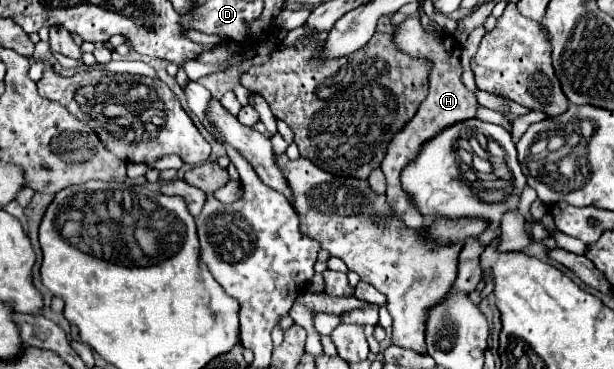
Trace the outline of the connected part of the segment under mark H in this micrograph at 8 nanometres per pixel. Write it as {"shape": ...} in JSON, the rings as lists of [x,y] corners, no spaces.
{"shape":[[[408,17],[406,21],[402,21],[394,35],[396,35],[396,45],[404,53],[408,53],[412,57],[428,57],[434,63],[432,75],[430,75],[428,97],[418,107],[418,113],[412,117],[412,121],[400,133],[396,133],[396,137],[388,145],[388,153],[382,161],[382,171],[388,181],[388,191],[386,191],[388,203],[392,205],[394,213],[406,223],[406,227],[418,229],[424,225],[424,217],[422,217],[422,213],[416,213],[416,209],[412,209],[412,201],[408,201],[408,193],[404,193],[404,189],[400,185],[400,173],[402,173],[404,165],[408,165],[408,161],[412,161],[412,157],[416,157],[416,153],[420,153],[422,145],[428,143],[432,137],[436,137],[436,133],[444,131],[448,125],[456,125],[460,121],[474,119],[476,109],[478,109],[478,101],[476,101],[476,95],[472,91],[468,91],[462,83],[462,71],[464,71],[462,63],[460,63],[462,49],[452,35],[438,37],[438,35],[424,31],[418,17]]]}

